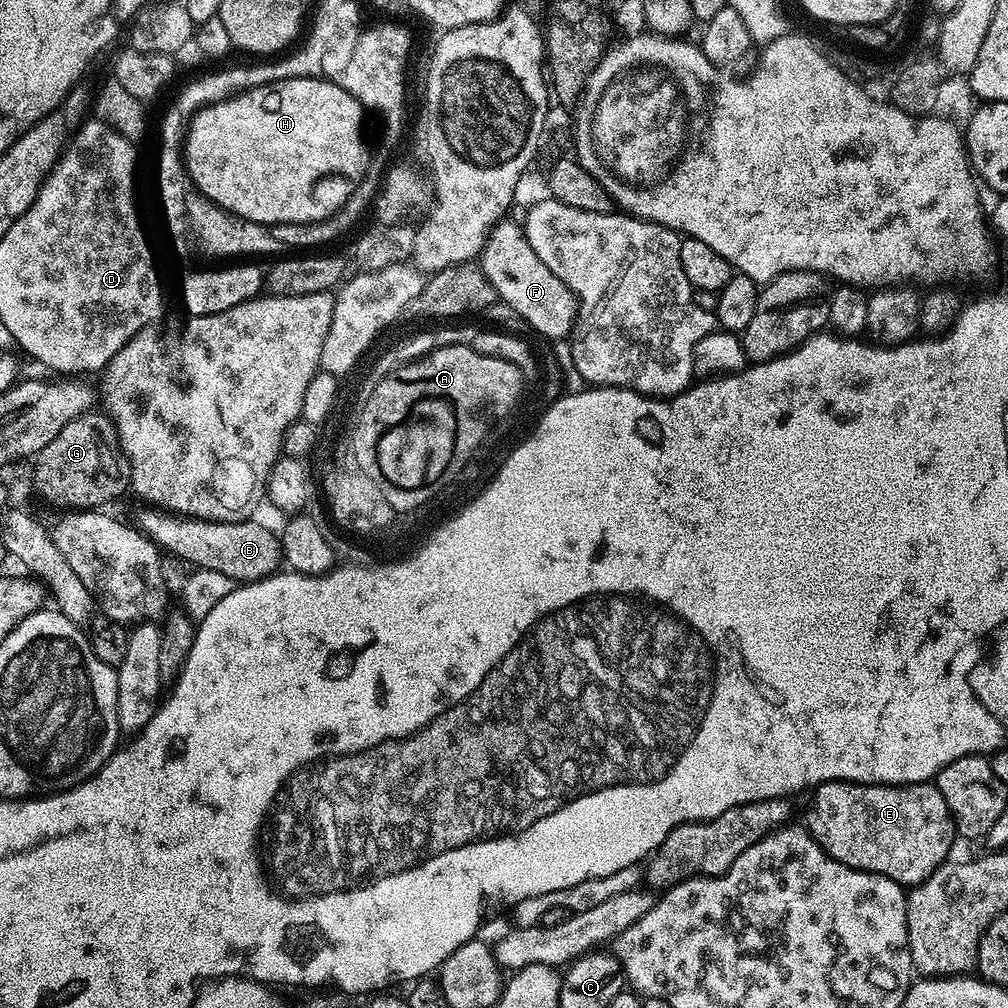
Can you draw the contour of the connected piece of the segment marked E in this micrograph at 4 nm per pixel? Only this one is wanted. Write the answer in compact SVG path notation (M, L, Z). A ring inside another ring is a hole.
M827 780L824 784L817 784L811 793L812 805L808 808L808 821L806 827L808 833L818 842L818 846L830 858L834 858L838 862L842 862L851 868L857 868L863 872L877 872L886 878L890 878L894 882L898 882L901 886L915 886L929 876L932 871L945 863L949 859L948 851L952 848L952 839L957 839L958 833L956 825L952 823L952 815L946 806L946 798L942 798L942 794L937 790L935 783L925 782L923 784L906 784L899 782L853 782L850 780Z

